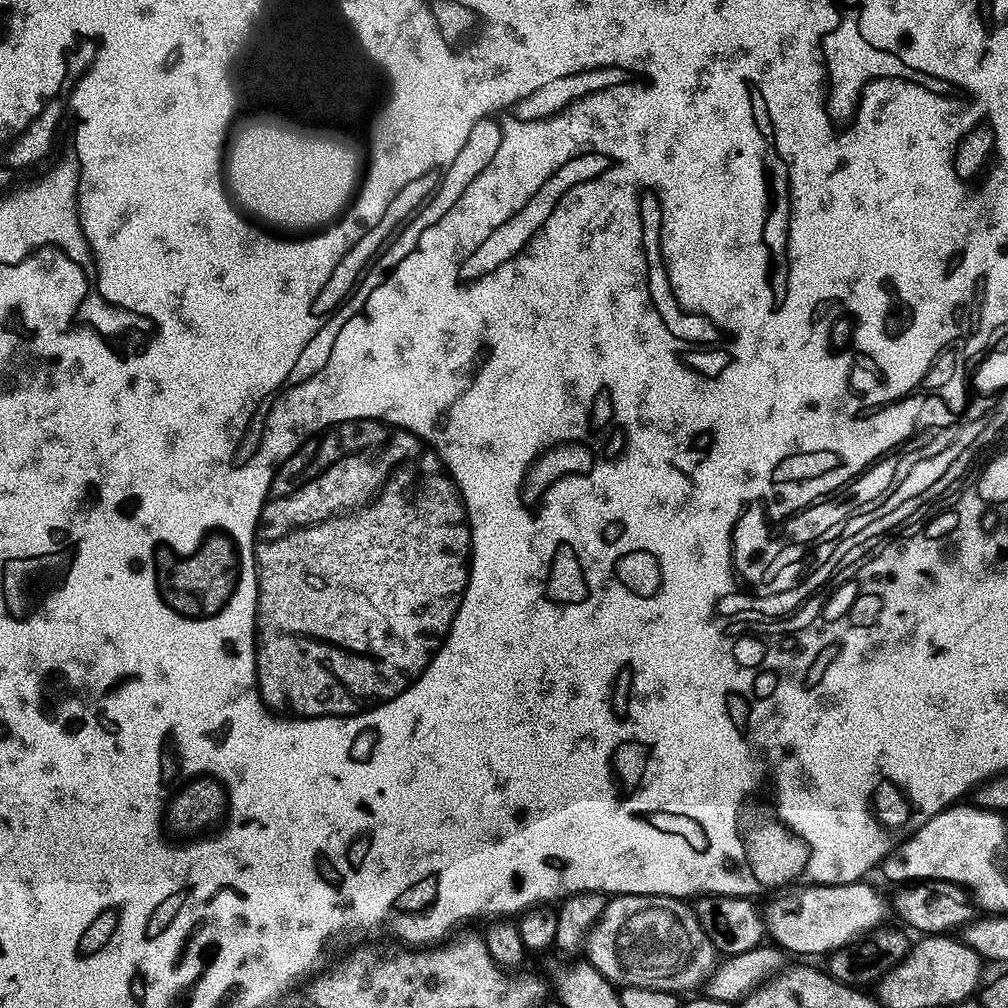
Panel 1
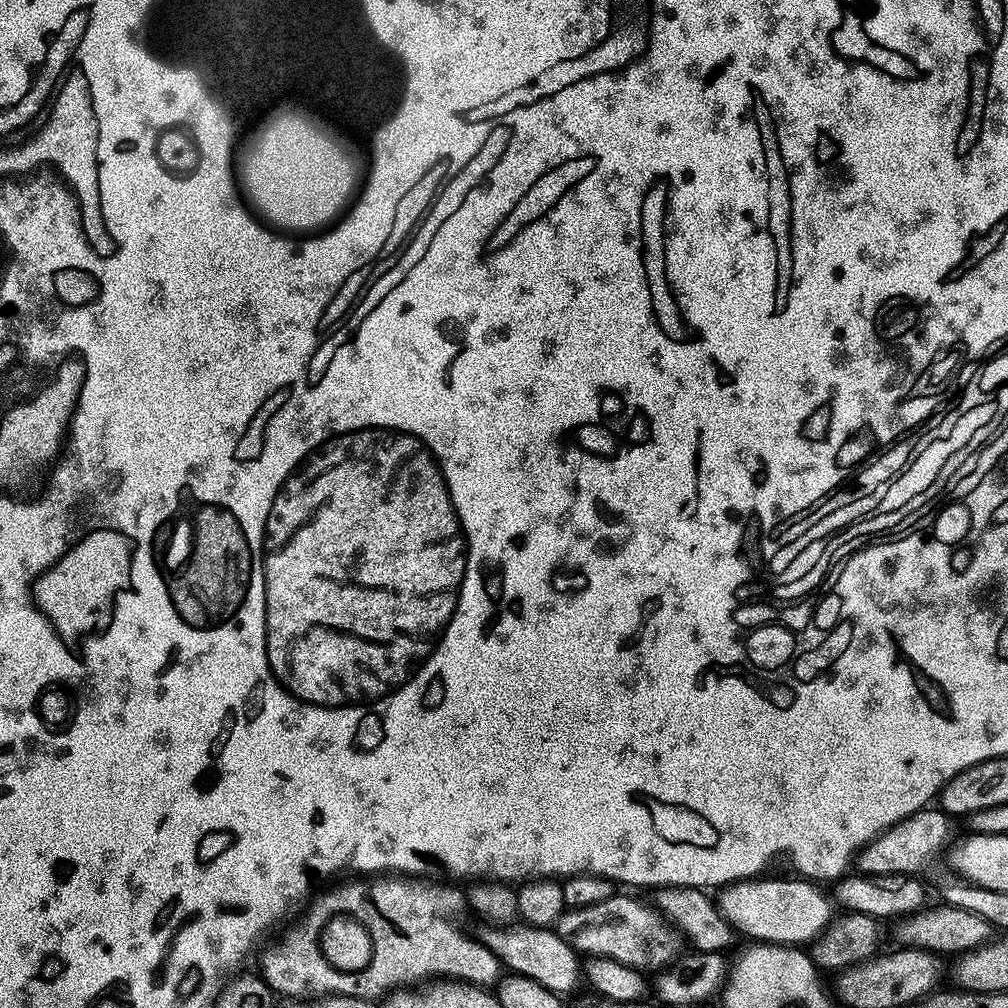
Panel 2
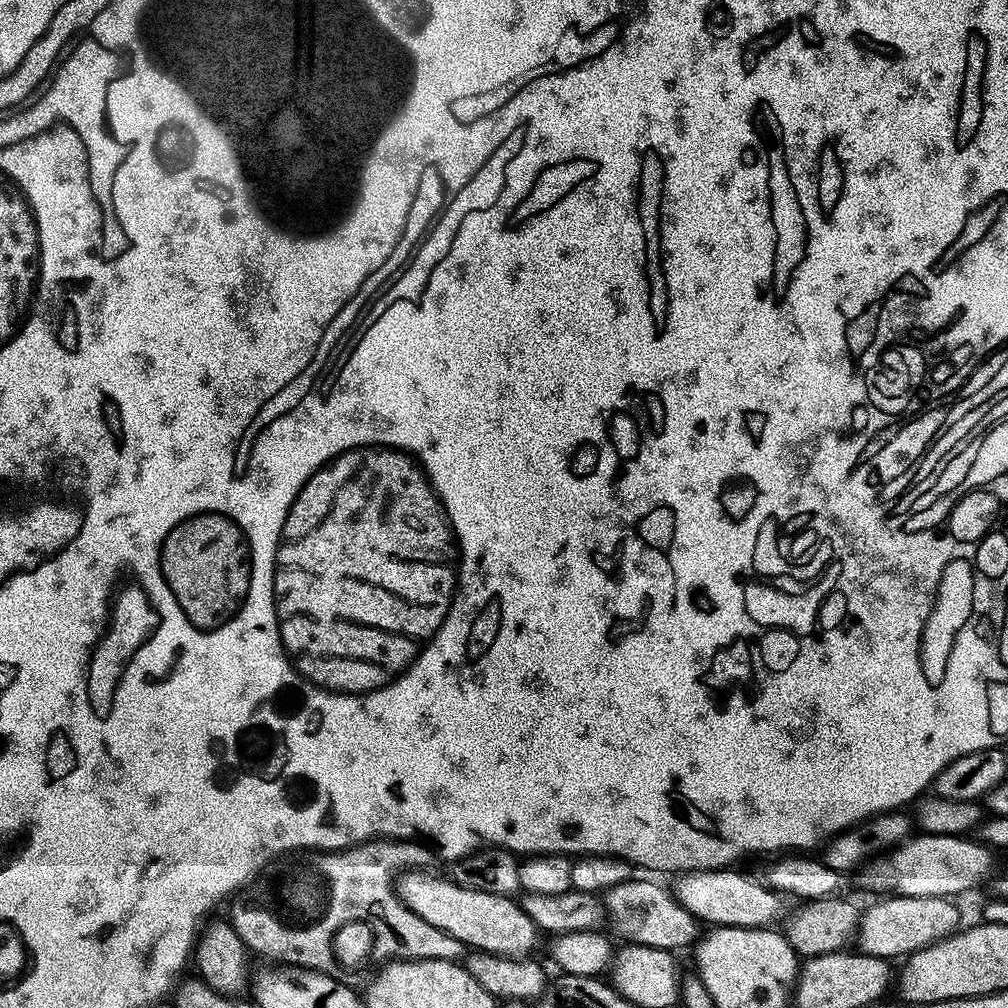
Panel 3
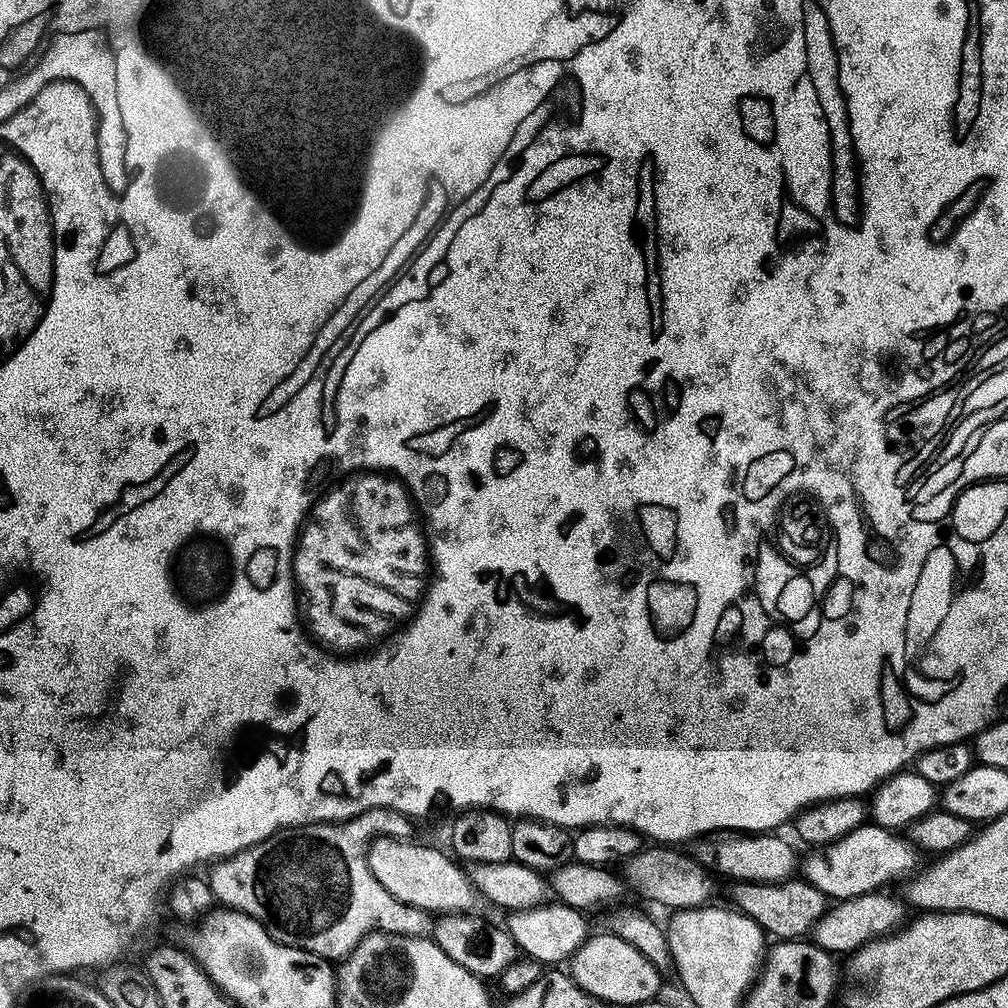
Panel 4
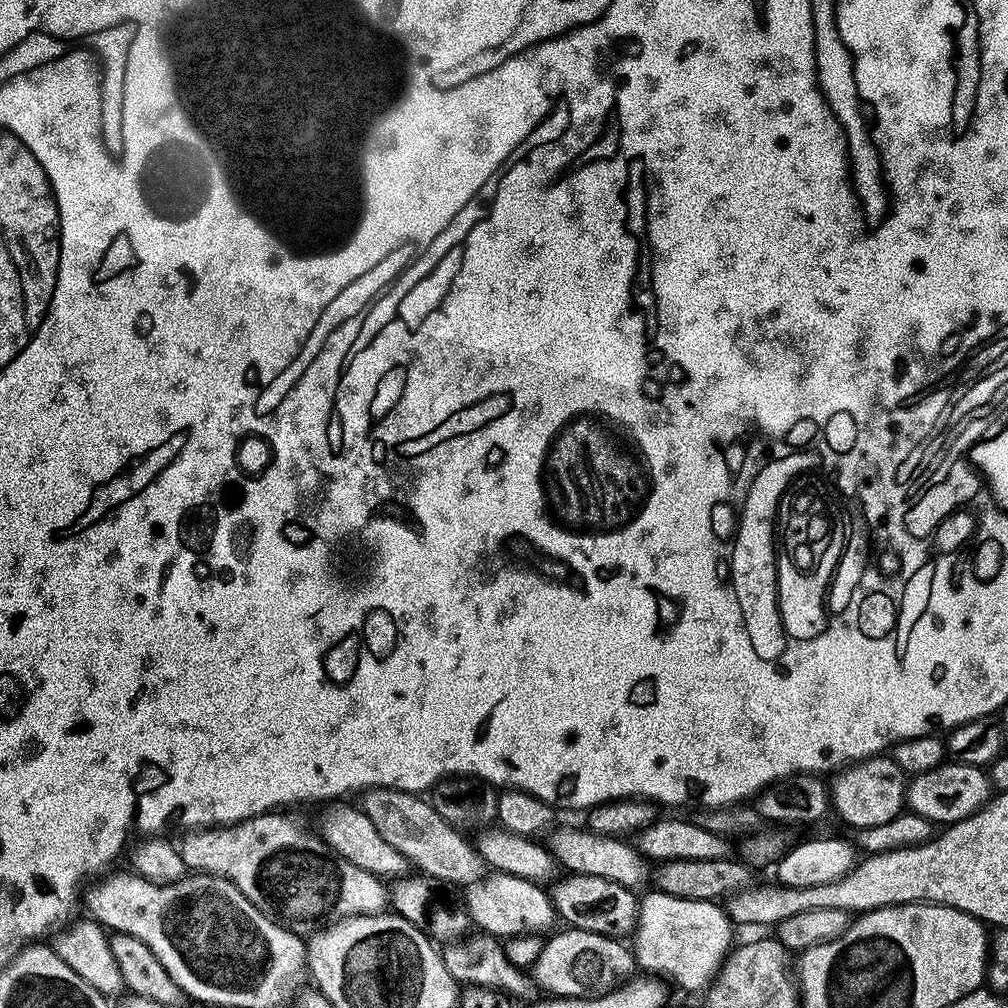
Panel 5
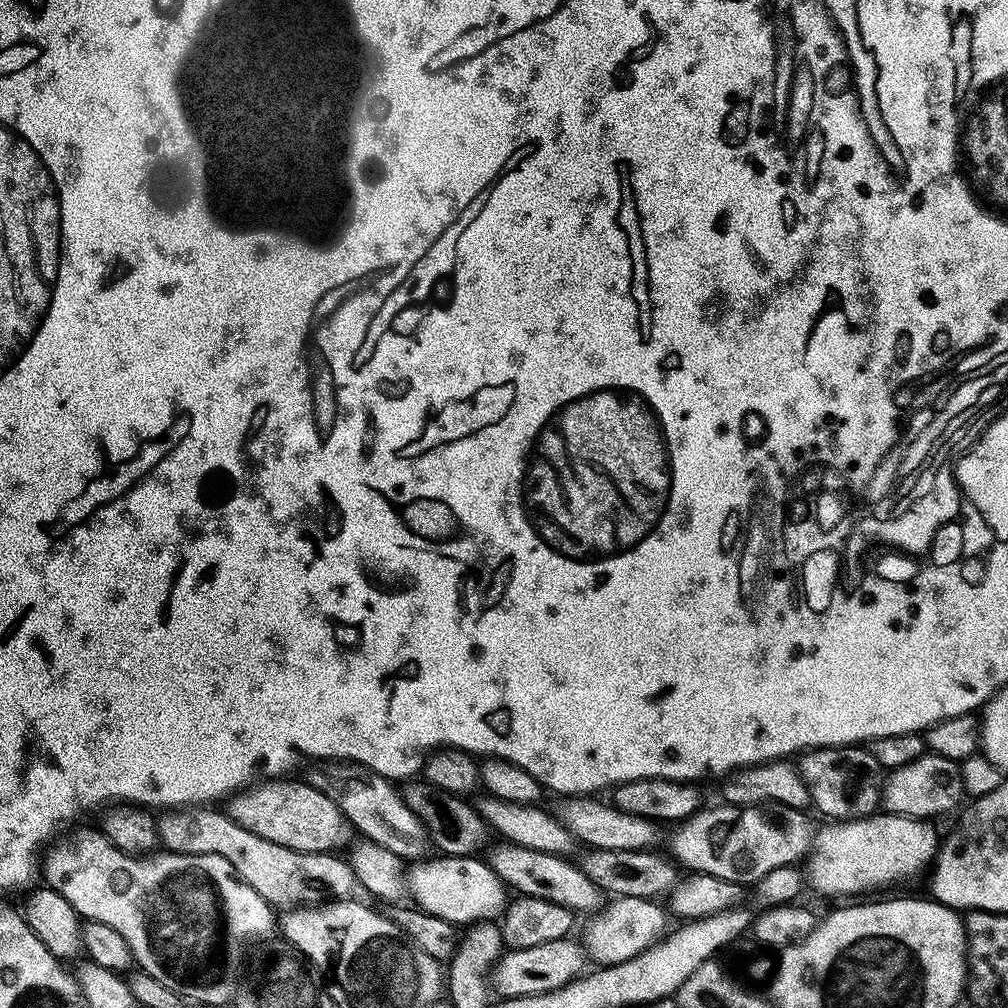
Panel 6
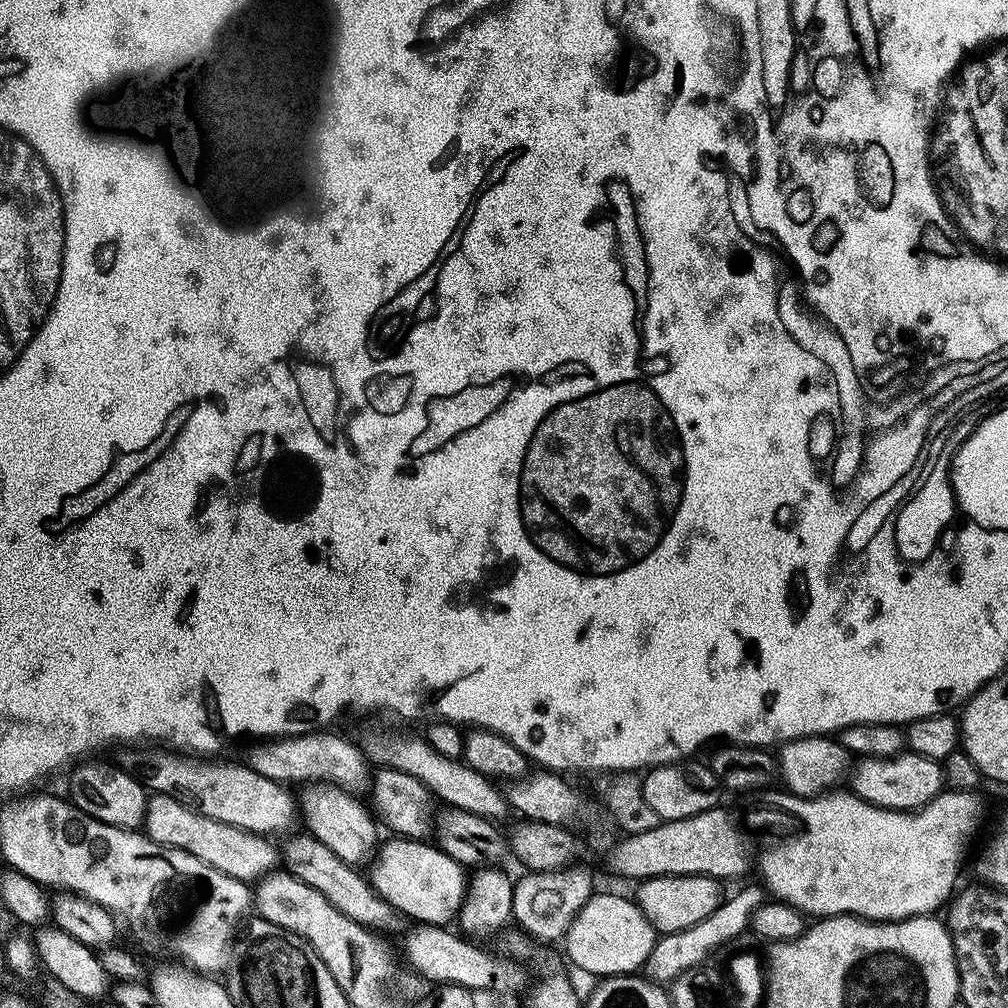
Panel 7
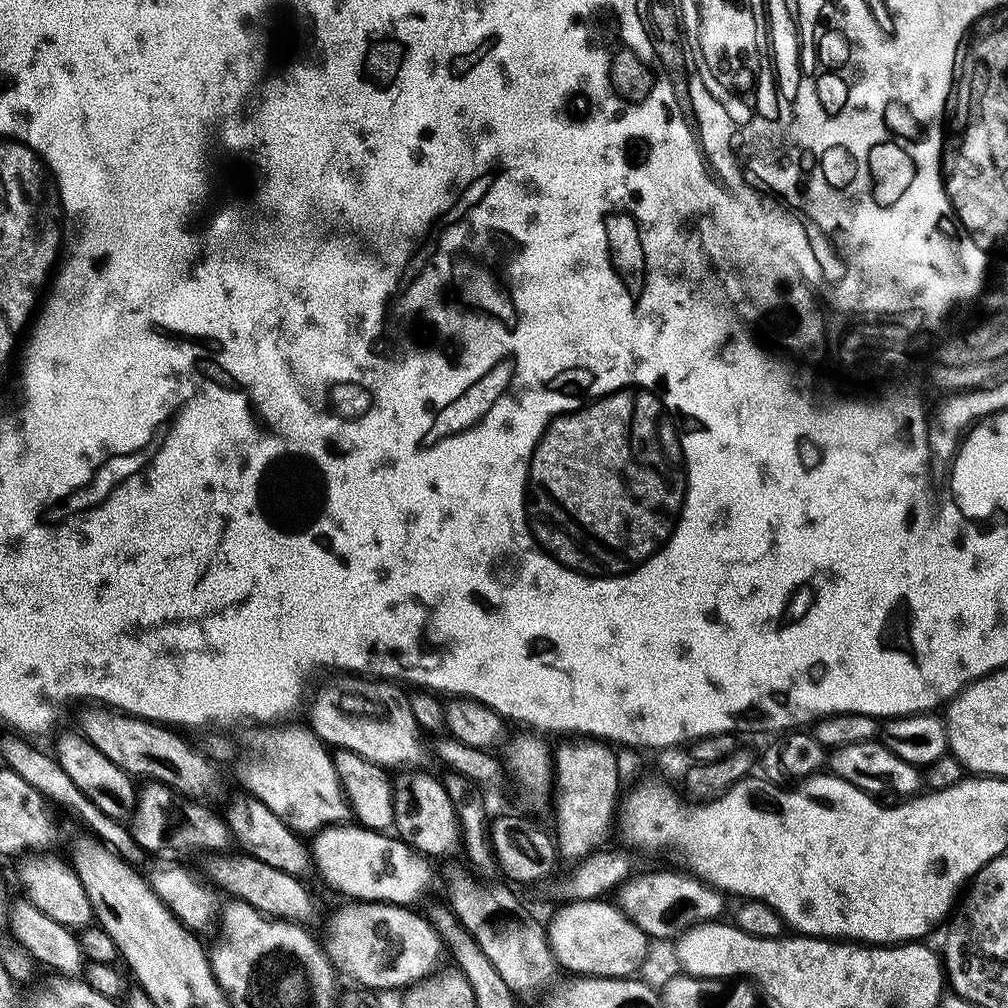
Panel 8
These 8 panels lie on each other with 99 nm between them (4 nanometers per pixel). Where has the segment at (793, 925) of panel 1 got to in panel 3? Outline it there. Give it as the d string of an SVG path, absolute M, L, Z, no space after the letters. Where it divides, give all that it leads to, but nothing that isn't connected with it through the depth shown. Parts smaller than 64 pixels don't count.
M699 868L693 872L681 872L675 877L676 880L670 884L670 891L676 900L683 906L691 916L697 921L708 926L734 926L735 928L763 928L773 923L772 919L776 915L779 917L781 897L773 889L760 884L756 880L751 880L748 876L743 876L736 870L705 870Z

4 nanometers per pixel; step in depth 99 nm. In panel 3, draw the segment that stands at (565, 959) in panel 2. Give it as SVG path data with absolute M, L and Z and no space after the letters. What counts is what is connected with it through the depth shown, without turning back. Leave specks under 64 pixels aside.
M432 872L403 873L404 880L397 879L394 887L400 899L418 918L426 918L430 926L458 938L477 953L523 958L536 944L538 929L511 895L499 896L482 890L464 888L452 878L443 880Z

